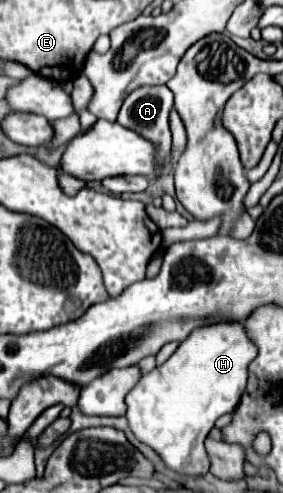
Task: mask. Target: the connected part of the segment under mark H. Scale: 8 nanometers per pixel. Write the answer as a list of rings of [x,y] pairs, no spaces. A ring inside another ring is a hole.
[[[218,324],[218,328],[200,328],[192,332],[178,350],[140,382],[126,396],[128,426],[134,436],[150,446],[162,462],[188,476],[210,472],[210,460],[204,448],[208,432],[222,414],[230,414],[246,388],[246,368],[254,360],[254,344],[246,340],[242,324]]]

